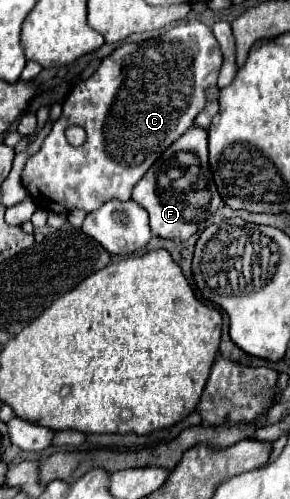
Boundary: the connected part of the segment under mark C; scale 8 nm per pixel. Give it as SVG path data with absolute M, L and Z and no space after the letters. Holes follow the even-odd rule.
M188 20L158 38L144 42L128 42L116 48L102 60L100 68L88 78L76 84L76 112L64 110L60 120L46 136L40 150L28 158L22 170L22 184L30 192L32 200L50 212L68 214L76 208L94 212L108 200L130 200L134 184L148 172L148 168L160 158L160 154L174 144L186 130L192 128L194 118L206 106L204 90L216 84L222 66L222 50L212 34L212 28L200 20ZM70 124L78 124L86 130L88 138L82 146L68 144L64 130Z

